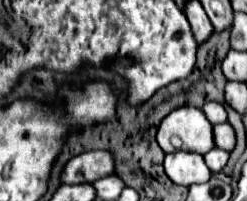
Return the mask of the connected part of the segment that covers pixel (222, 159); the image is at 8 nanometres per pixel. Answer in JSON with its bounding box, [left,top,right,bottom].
[205,148,229,172]

